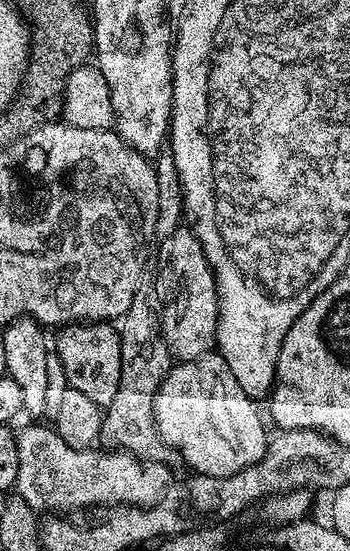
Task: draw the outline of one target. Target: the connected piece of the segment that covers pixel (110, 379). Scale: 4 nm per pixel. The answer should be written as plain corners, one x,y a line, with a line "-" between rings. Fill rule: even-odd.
108,322
70,324
58,329
55,352
67,372
70,390
83,392
83,396
95,400
102,408
107,408
119,392
119,372
121,371
121,336
116,325

